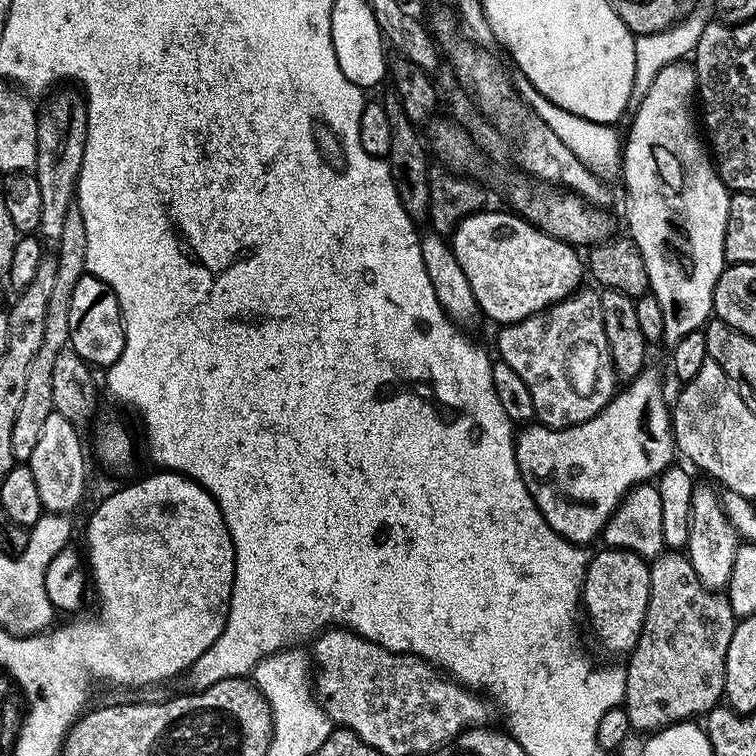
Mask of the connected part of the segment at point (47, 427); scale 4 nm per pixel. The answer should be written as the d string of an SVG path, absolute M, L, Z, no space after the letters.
M52 411L42 426L42 434L38 434L34 454L30 454L26 463L30 474L34 474L34 483L38 485L38 495L42 498L45 513L67 513L67 508L74 507L84 496L84 487L88 484L88 464L84 461L84 444L80 441L80 432L81 429L72 424L69 418Z

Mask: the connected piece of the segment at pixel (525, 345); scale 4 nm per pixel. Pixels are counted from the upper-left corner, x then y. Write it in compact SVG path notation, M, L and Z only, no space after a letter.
M581 287L543 312L517 324L505 324L499 331L499 359L526 382L539 423L549 428L569 428L586 422L598 415L617 391L618 377L602 326L599 291Z

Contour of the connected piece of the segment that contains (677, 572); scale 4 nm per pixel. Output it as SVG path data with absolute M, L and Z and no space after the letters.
M683 551L661 552L651 561L649 576L649 608L636 647L627 657L629 660L624 674L626 690L622 705L628 715L629 729L636 731L637 728L643 734L652 734L670 724L703 717L721 703L726 674L726 650L730 650L730 638L738 623L727 595L707 588Z

